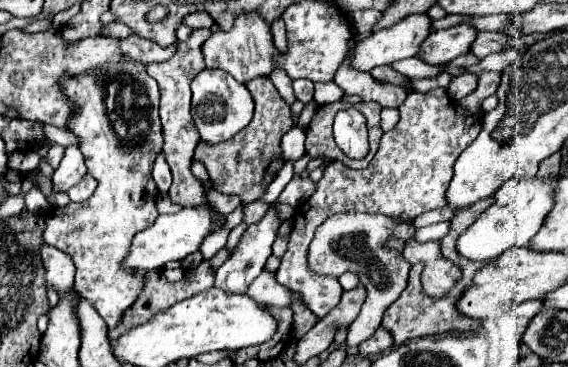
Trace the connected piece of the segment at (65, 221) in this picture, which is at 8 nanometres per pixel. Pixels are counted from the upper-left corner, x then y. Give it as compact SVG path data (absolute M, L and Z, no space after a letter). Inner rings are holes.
M106 64L94 72L88 72L88 76L76 76L62 80L64 92L68 92L74 112L70 120L70 130L82 140L82 154L86 156L86 168L88 172L98 180L96 192L86 202L70 202L68 206L56 208L52 216L46 218L46 228L42 232L42 238L46 244L56 246L58 250L70 254L76 266L76 290L80 296L92 302L96 312L104 318L110 330L118 326L118 320L122 320L124 312L138 300L138 296L144 290L146 284L146 270L132 270L124 268L124 260L130 254L132 238L150 228L154 220L158 218L156 210L156 198L158 198L158 186L152 180L152 160L156 152L162 148L162 126L158 116L158 84L154 78L146 74L144 64ZM122 136L140 136L138 142L126 142Z

